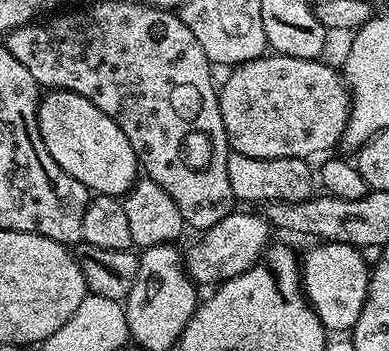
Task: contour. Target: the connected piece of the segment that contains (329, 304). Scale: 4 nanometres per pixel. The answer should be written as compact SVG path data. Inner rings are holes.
M319 241L300 258L302 271L302 290L306 301L320 316L327 331L349 331L356 324L366 299L366 284L368 281L368 262L362 259L363 251L356 246L340 244L339 242Z

